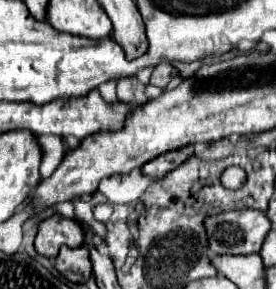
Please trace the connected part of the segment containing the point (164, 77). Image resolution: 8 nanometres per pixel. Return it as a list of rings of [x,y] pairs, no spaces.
[[[162,64],[162,66],[158,66],[158,68],[152,70],[150,84],[152,84],[152,86],[158,86],[160,90],[164,90],[174,76],[176,76],[176,70],[174,70],[170,64]]]

